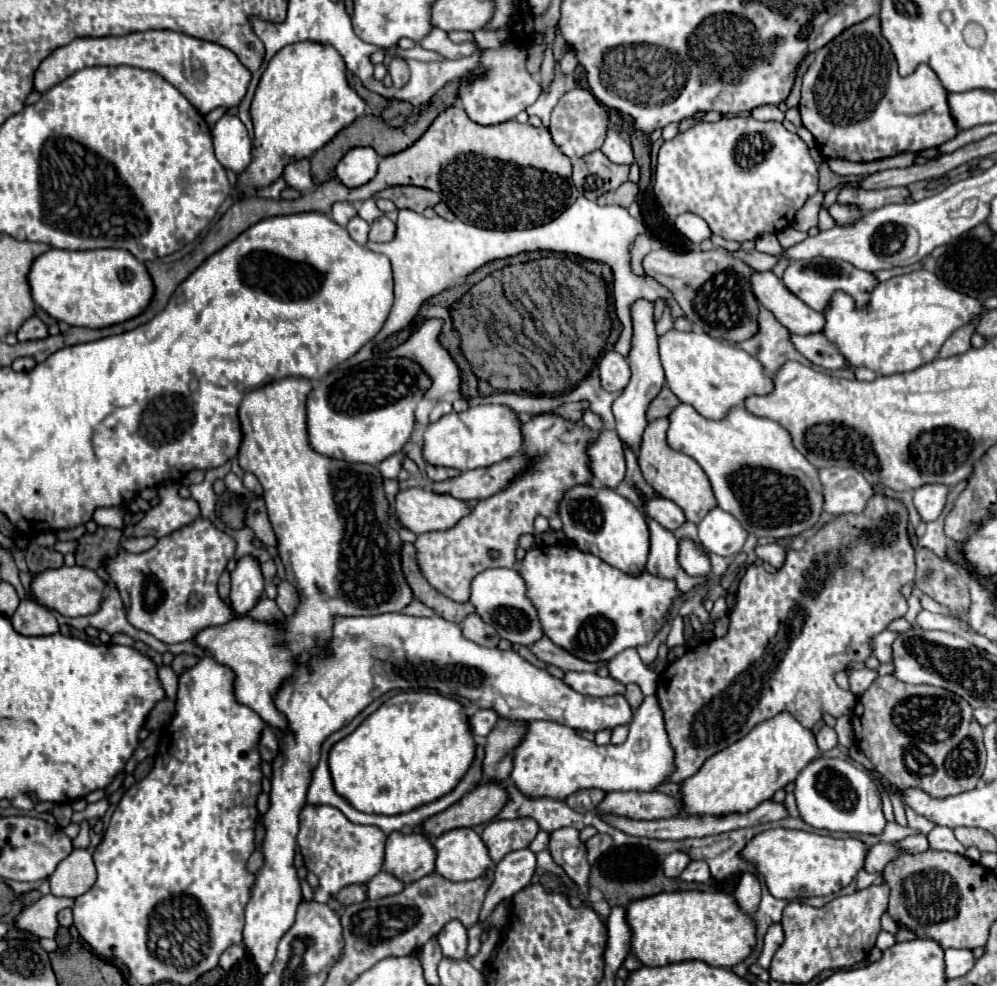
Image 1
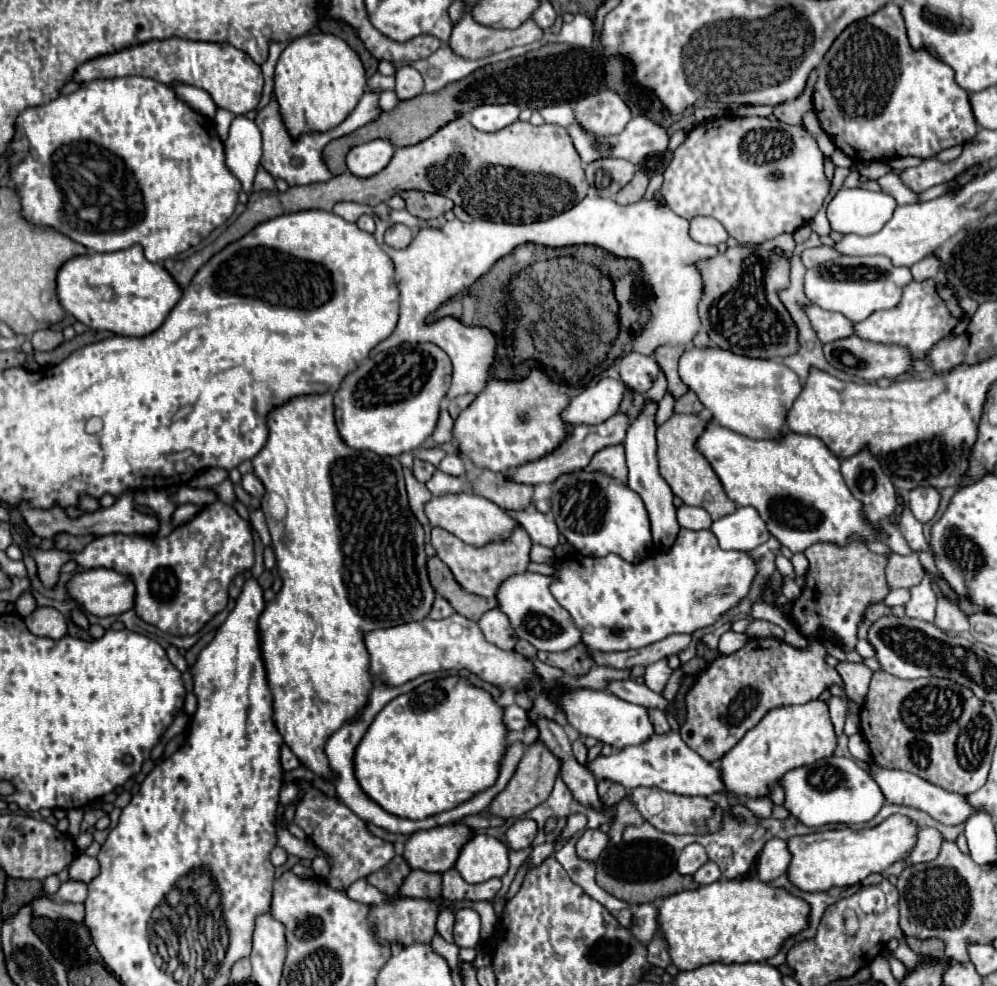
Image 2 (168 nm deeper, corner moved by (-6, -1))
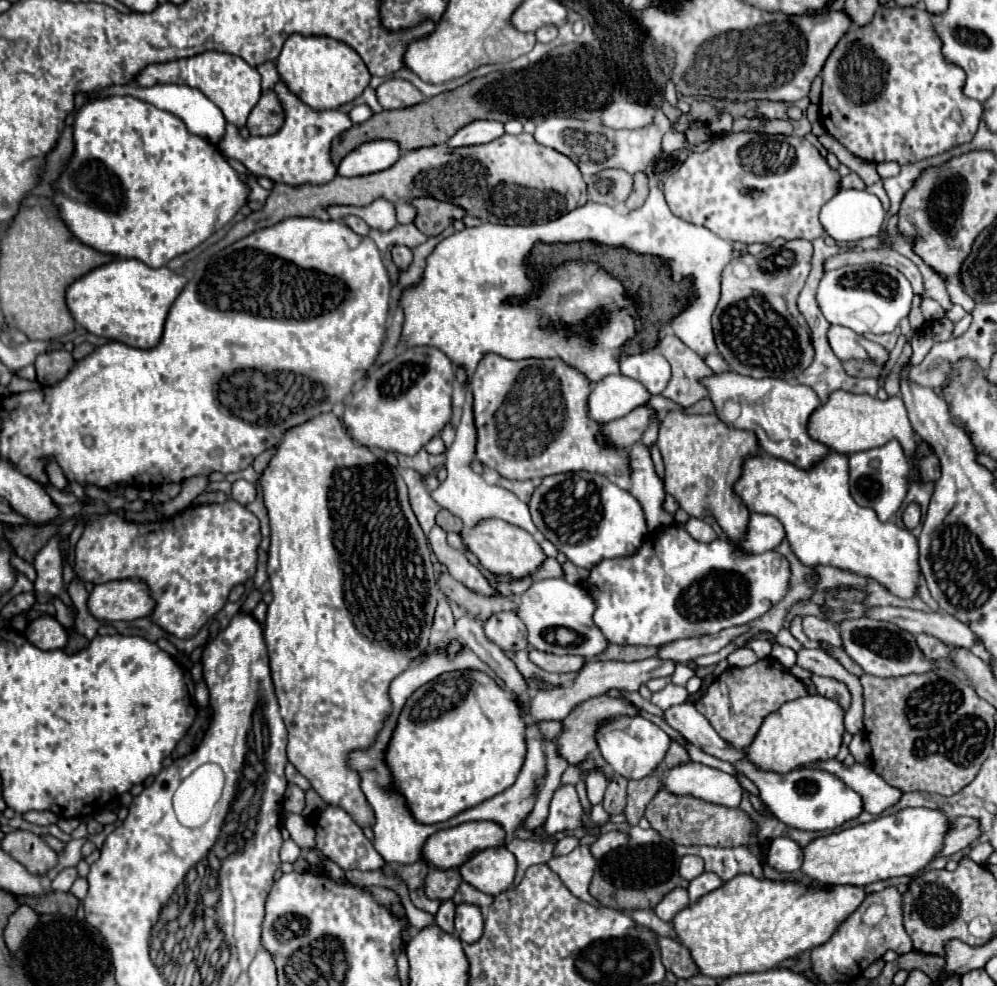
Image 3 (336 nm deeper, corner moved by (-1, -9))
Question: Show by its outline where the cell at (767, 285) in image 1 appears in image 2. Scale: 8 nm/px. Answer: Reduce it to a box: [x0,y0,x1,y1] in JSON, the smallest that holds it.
[803,304,853,342]

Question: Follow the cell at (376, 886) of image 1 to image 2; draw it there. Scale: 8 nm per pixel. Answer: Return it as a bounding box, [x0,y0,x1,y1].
[397,870,441,898]

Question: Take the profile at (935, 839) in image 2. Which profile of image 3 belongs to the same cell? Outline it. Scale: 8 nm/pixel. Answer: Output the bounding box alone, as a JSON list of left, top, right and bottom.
[942,816,980,856]

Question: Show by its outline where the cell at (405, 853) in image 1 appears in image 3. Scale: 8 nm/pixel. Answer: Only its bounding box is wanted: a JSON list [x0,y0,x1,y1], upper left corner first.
[424,822,506,870]

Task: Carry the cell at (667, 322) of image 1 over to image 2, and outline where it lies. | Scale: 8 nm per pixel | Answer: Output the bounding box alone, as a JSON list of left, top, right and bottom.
[657,390,675,424]

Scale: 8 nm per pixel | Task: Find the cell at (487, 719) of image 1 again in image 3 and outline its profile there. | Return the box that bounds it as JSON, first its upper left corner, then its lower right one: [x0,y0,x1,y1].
[538,720,564,740]

